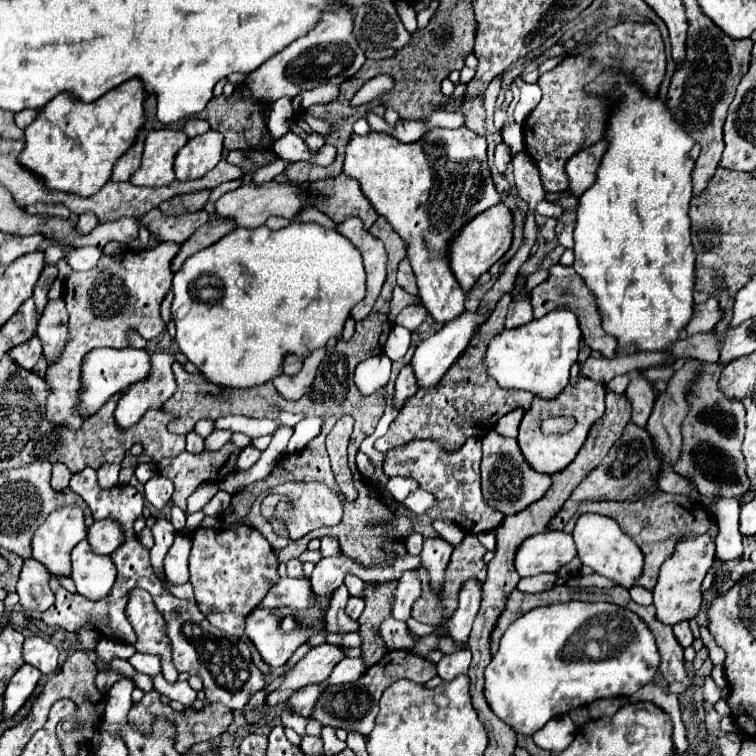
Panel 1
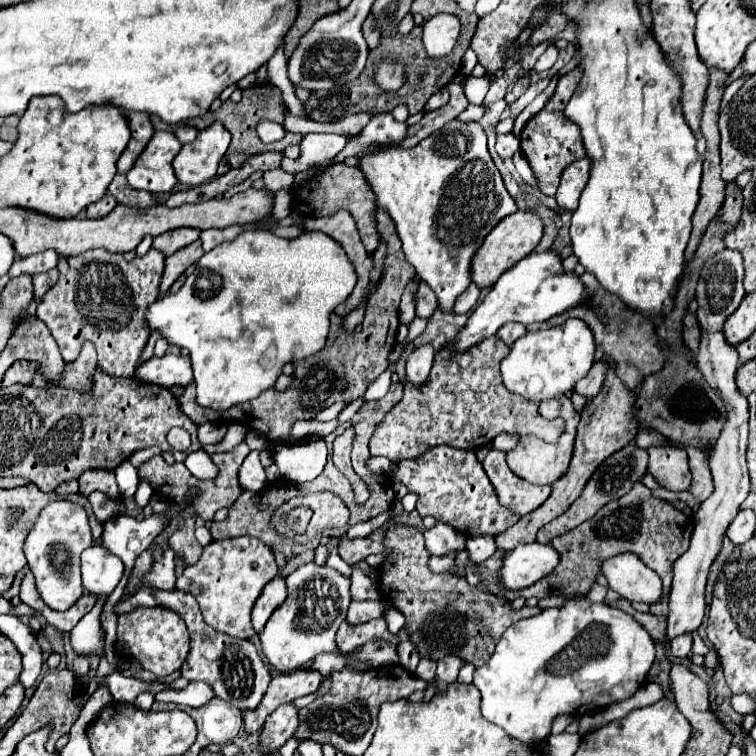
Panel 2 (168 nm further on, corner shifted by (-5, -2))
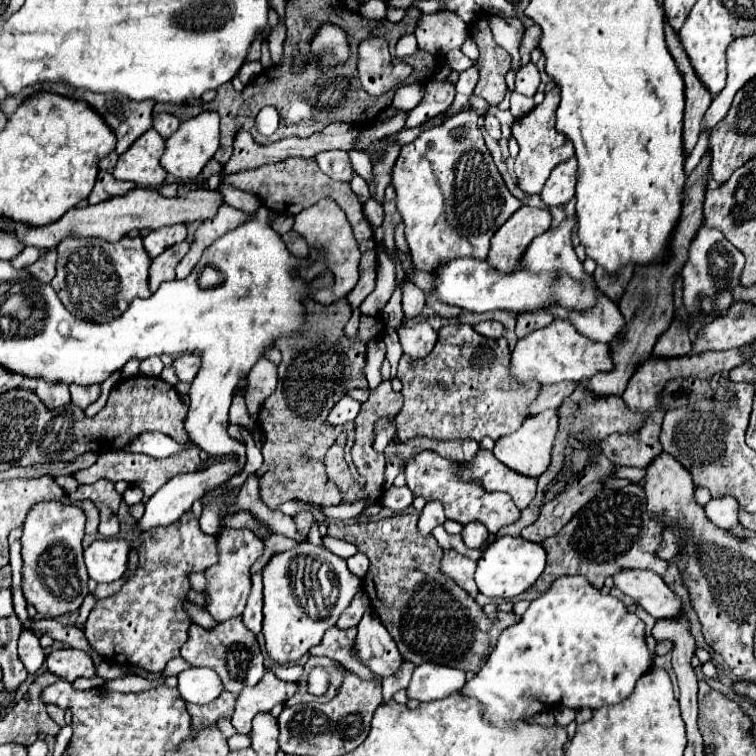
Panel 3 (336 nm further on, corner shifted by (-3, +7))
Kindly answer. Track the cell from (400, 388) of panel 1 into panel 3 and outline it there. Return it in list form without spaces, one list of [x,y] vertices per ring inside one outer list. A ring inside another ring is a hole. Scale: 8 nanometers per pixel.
[[[415,323],[415,325],[403,325],[399,331],[399,341],[403,347],[403,353],[411,359],[423,359],[431,353],[437,333],[431,329],[429,323]]]

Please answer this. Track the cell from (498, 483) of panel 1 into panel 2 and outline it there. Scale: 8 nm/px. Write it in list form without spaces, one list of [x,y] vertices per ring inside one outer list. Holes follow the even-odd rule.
[[[489,450],[483,460],[483,468],[495,486],[499,502],[519,516],[539,508],[551,494],[551,486],[533,486],[515,476],[503,458],[503,452],[499,450]]]

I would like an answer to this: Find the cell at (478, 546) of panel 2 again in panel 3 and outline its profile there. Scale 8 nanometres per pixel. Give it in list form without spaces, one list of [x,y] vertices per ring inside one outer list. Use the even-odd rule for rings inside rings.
[[[475,521],[475,523],[465,525],[463,531],[461,531],[461,535],[463,535],[463,543],[465,543],[469,549],[479,549],[479,547],[487,541],[489,531],[487,531],[485,525],[481,525],[481,523]]]

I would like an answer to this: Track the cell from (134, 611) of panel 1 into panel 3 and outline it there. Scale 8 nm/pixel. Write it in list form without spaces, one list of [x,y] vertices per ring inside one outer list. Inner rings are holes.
[[[185,513],[177,523],[169,527],[155,527],[147,533],[141,533],[135,547],[139,549],[139,569],[129,577],[129,581],[121,587],[119,593],[101,599],[95,609],[91,611],[87,623],[85,623],[85,635],[93,649],[101,653],[107,661],[129,665],[135,663],[151,673],[161,673],[173,657],[179,657],[179,649],[187,641],[187,629],[191,625],[189,615],[183,611],[181,603],[187,597],[189,591],[189,571],[203,571],[217,563],[217,545],[215,537],[209,537],[207,533],[201,533],[197,519],[193,513]]]

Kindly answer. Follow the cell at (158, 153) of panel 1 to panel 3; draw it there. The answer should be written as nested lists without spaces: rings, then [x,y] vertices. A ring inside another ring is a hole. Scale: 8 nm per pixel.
[[[155,129],[143,133],[117,161],[113,177],[121,181],[133,181],[137,187],[157,189],[165,183],[165,169],[161,167],[161,153],[165,151],[165,139]]]

